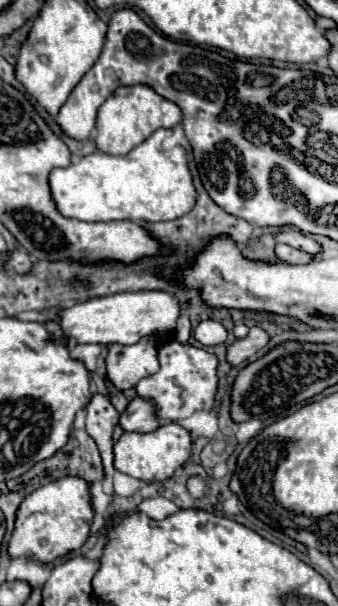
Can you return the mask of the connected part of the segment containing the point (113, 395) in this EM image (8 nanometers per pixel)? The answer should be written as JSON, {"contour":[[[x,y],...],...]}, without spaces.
{"contour":[[[111,386],[107,392],[109,392],[111,404],[117,408],[117,412],[123,412],[123,410],[127,408],[127,398],[123,396],[123,392],[121,392],[121,390],[117,390],[117,388],[113,388],[113,386]]]}

